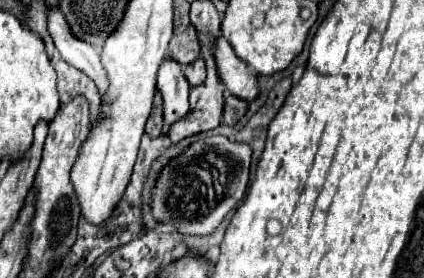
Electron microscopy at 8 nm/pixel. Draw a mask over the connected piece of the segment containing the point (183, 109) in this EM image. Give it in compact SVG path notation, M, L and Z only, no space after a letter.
M172 59L162 61L156 77L156 89L164 101L162 135L168 135L170 125L180 121L180 117L184 117L190 111L190 105L188 105L190 85L182 75L182 67L176 61Z

